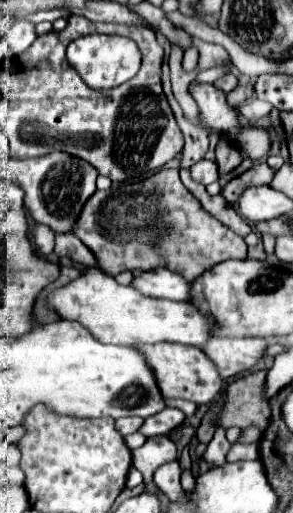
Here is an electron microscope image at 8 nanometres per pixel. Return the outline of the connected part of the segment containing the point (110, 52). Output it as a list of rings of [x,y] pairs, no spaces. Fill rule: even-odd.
[[[88,35],[88,37],[80,37],[75,40],[73,45],[74,53],[67,54],[68,62],[72,63],[72,67],[78,71],[82,81],[94,91],[96,89],[112,89],[116,85],[122,85],[124,81],[132,79],[140,69],[142,53],[140,53],[138,45],[128,37]]]

